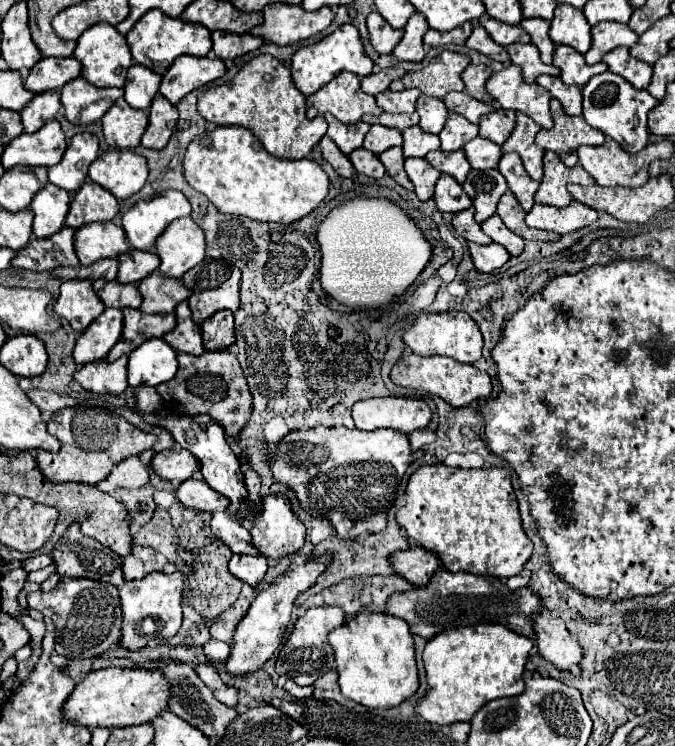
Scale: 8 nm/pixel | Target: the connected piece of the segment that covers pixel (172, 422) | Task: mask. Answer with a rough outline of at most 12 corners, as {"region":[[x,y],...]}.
{"region":[[139,413],[201,462],[205,482],[231,500],[247,490],[239,458],[211,416]]}

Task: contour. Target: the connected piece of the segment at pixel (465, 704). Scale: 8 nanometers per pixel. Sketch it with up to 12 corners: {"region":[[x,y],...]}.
{"region":[[501,624],[437,634],[417,714],[469,722],[523,692],[531,638]]}

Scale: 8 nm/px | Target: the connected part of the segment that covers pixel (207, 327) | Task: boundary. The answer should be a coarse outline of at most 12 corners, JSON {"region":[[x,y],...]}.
{"region":[[221,310],[201,324],[205,350],[235,342],[233,312]]}

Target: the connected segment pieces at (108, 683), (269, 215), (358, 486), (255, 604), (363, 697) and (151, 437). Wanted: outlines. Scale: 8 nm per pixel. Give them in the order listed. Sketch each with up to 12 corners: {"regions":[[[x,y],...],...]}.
{"regions":[[[159,670],[89,672],[63,706],[73,724],[139,726],[169,708]],[[243,126],[191,140],[189,186],[221,214],[297,222],[329,190]],[[393,430],[289,432],[273,476],[337,536],[387,524],[421,454]],[[329,554],[275,578],[237,624],[229,674],[255,672],[283,642],[295,598]],[[363,610],[335,628],[345,698],[389,710],[417,692],[405,620]],[[101,406],[57,410],[45,478],[95,486],[155,444]]]}

